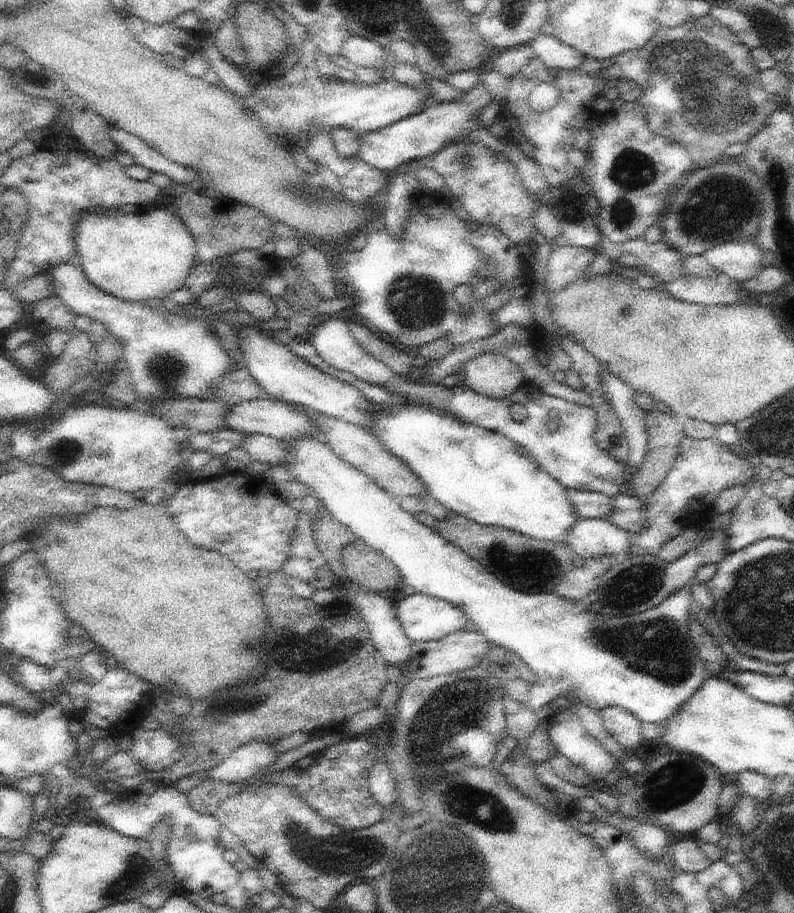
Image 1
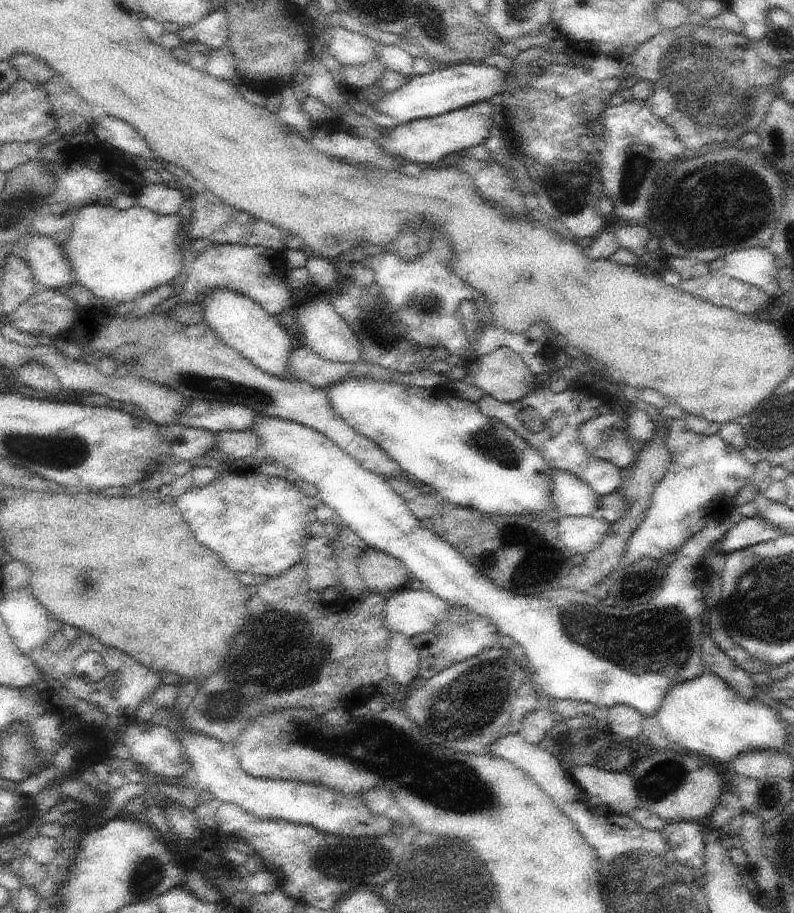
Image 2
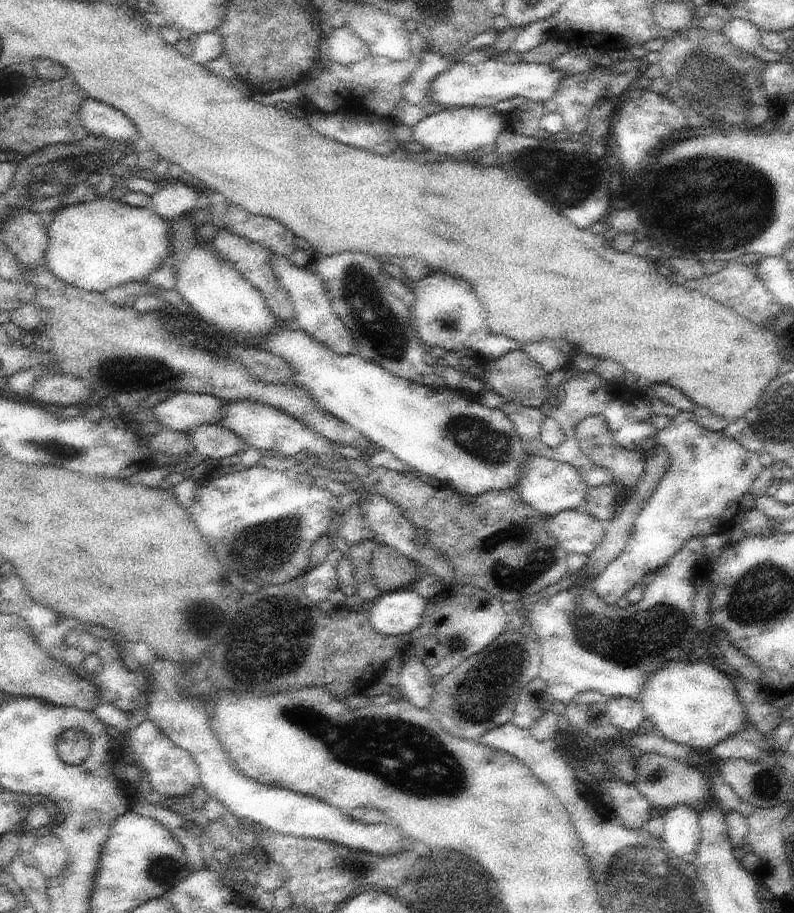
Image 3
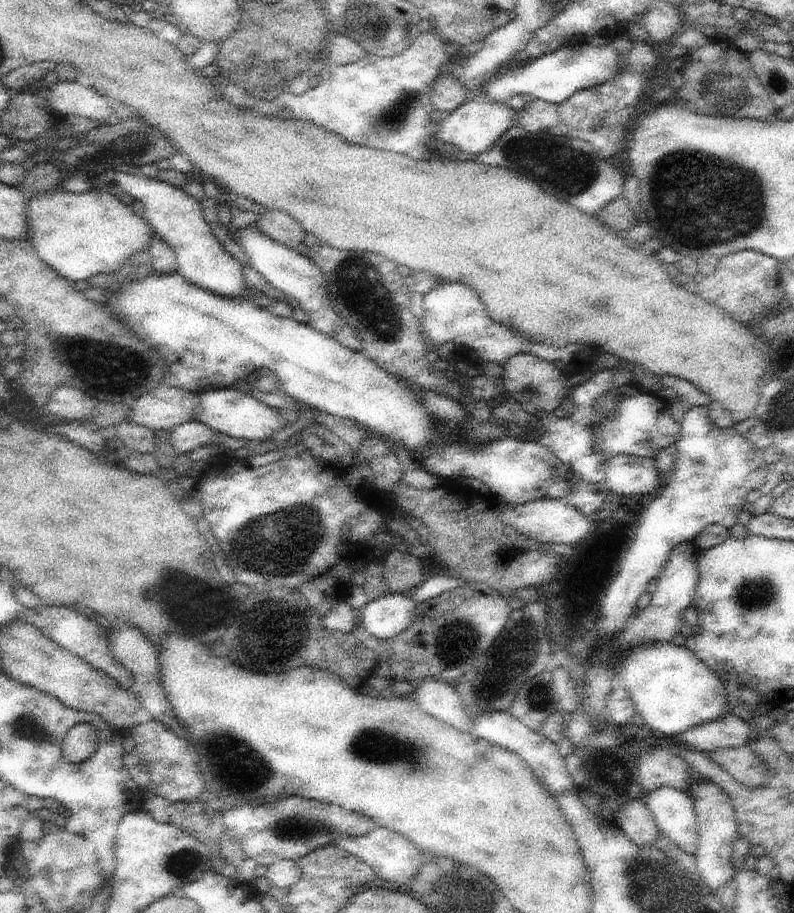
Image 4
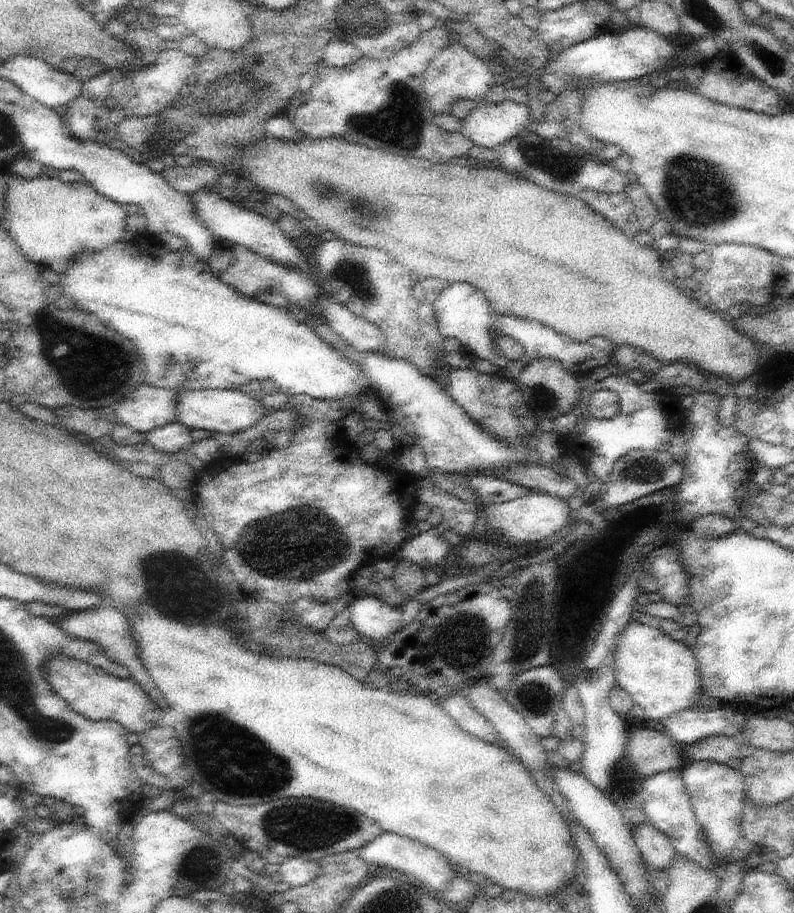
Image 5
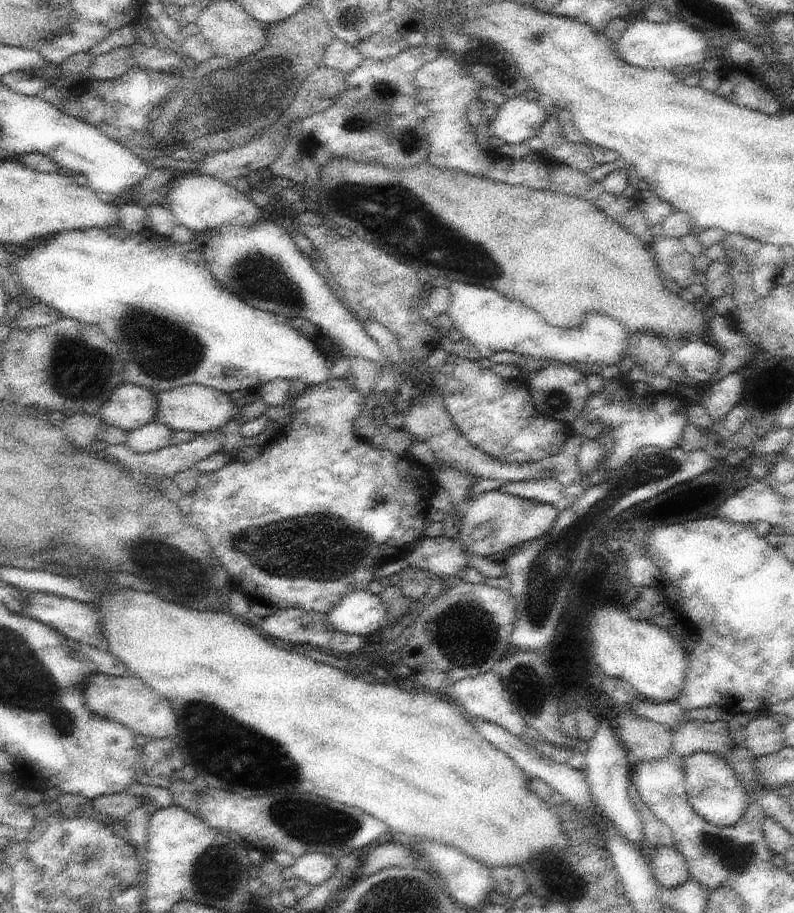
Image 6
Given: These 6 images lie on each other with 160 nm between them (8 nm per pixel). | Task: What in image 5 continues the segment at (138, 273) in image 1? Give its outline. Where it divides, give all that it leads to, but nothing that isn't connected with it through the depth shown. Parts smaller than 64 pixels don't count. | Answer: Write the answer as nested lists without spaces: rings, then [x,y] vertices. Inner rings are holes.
[[[14,173],[2,176],[6,188],[1,224],[22,254],[40,268],[60,274],[80,251],[101,251],[123,239],[126,209],[100,194],[84,178],[72,184],[49,174],[33,179]]]

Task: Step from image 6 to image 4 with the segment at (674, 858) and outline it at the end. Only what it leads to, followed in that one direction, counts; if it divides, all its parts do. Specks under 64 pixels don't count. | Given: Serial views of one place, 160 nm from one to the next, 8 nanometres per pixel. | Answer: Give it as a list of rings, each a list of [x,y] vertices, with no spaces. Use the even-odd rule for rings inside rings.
[[[630,800],[622,808],[615,807],[614,818],[628,839],[640,848],[655,846],[660,838],[661,831],[645,802]]]

